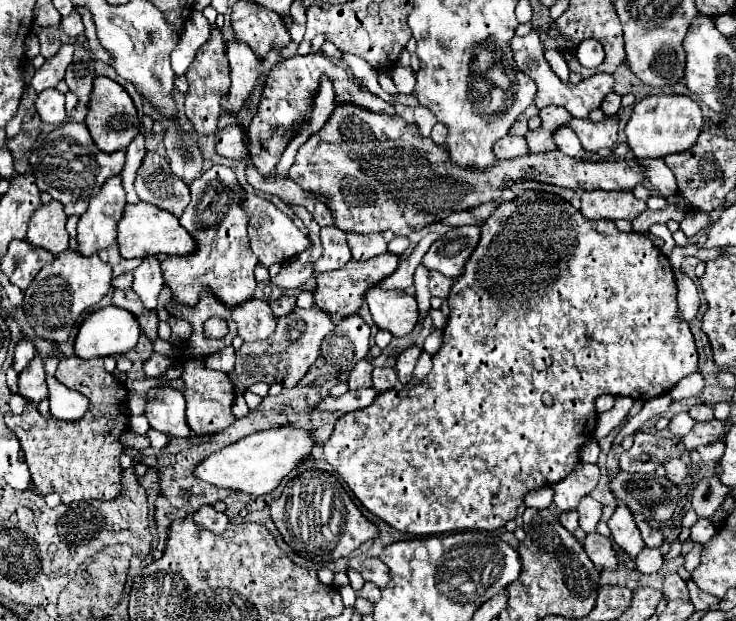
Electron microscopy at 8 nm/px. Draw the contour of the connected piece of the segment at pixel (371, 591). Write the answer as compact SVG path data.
M366 581L364 587L360 591L356 591L356 595L358 597L364 597L364 599L368 599L372 603L376 603L380 599L380 589L376 585L370 585L370 581Z

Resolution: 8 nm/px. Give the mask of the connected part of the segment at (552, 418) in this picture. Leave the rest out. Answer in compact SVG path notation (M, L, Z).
M522 191L512 201L504 201L482 223L480 229L482 237L478 241L478 249L474 249L470 261L466 261L462 277L458 277L452 285L448 297L450 317L444 327L444 343L432 357L432 371L426 375L426 379L412 381L400 391L390 389L378 393L374 403L366 409L344 413L336 421L330 439L324 443L324 459L340 473L360 503L394 529L410 535L440 535L464 529L496 531L504 527L506 521L516 517L516 509L522 505L526 493L562 481L562 477L568 477L580 463L582 445L594 437L598 415L594 403L598 395L612 393L648 401L668 393L680 379L698 369L698 353L690 327L676 319L678 307L674 271L666 255L658 251L644 235L634 231L622 233L612 220L590 221L562 197L538 191Z

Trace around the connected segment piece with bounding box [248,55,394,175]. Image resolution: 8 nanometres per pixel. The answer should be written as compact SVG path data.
M294 55L290 59L280 61L266 77L266 85L262 91L262 99L258 105L258 113L252 119L250 127L248 127L248 151L250 151L250 163L262 173L262 175L272 175L276 163L280 161L282 151L286 149L290 137L294 137L294 129L298 129L302 125L302 121L308 121L312 111L308 107L312 107L312 97L318 89L318 79L322 75L328 75L334 83L334 91L336 91L336 101L344 103L356 103L360 107L372 109L372 111L384 111L384 113L394 113L392 105L388 105L386 101L382 101L380 97L372 95L370 91L358 87L352 77L348 75L346 69L340 69L338 65L330 63L326 57L322 55Z

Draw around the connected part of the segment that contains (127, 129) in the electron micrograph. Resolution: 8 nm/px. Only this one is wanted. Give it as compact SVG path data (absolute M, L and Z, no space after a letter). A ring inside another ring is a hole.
M108 77L94 79L94 89L86 115L86 127L90 129L90 135L98 145L98 149L102 149L104 153L114 153L130 145L130 141L140 133L140 121L136 117L136 107L122 85L118 85Z

